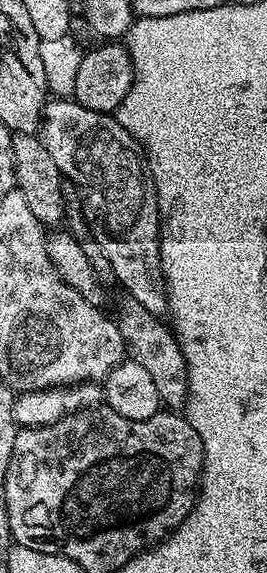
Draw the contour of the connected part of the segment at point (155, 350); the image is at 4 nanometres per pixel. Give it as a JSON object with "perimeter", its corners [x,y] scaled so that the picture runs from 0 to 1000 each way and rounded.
{"perimeter":[[[472,515],[461,520],[457,548],[438,548],[434,558],[483,628],[524,634],[524,640],[554,647],[569,668],[584,668],[592,698],[625,716],[678,716],[712,684],[712,661],[697,647],[697,628],[648,572],[633,565],[603,567],[607,560],[558,546],[502,518]]]}

